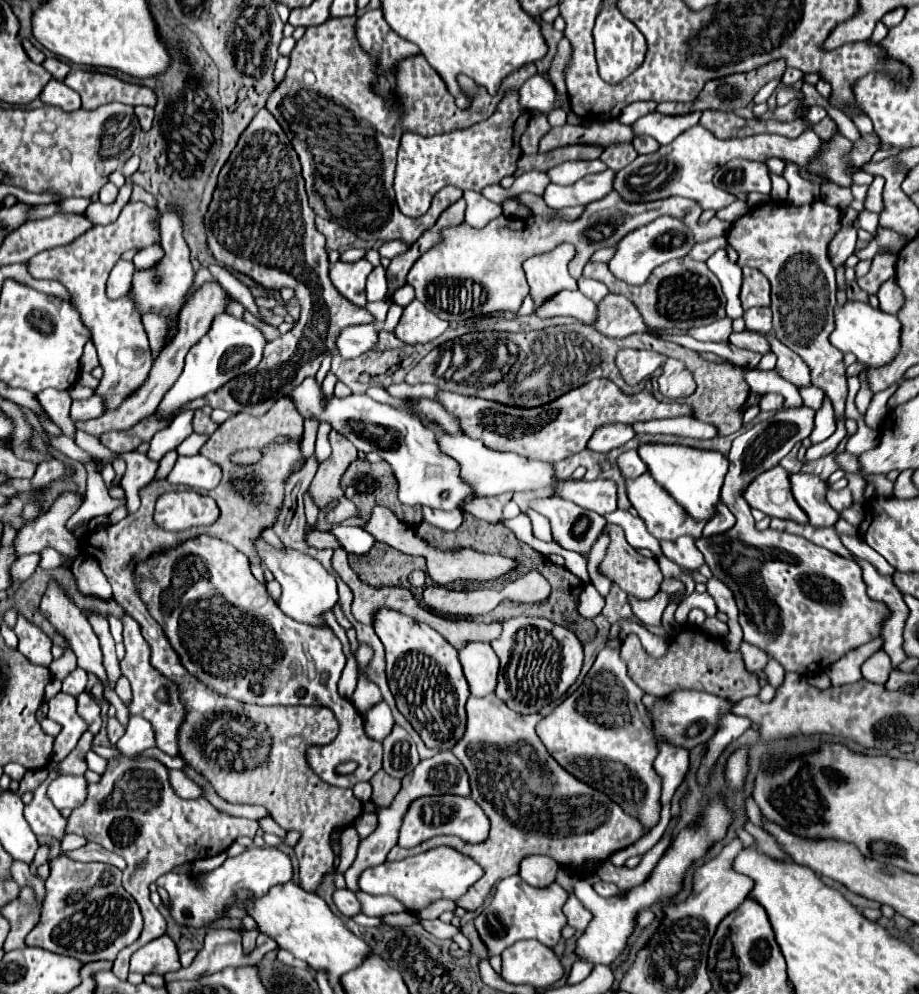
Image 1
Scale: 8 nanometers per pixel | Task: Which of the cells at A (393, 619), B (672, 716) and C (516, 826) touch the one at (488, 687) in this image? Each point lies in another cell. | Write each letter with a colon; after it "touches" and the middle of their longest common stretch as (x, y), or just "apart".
A: touches (463, 674)
B: apart
C: touches (482, 696)

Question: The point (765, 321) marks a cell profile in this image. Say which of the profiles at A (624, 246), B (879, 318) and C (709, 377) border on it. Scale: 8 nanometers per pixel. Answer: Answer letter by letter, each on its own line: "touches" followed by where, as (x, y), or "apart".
A: apart
B: apart
C: apart

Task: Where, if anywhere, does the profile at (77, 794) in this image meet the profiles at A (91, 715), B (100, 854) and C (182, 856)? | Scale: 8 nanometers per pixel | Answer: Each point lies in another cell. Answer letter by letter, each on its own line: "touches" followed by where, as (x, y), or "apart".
A: apart
B: apart
C: touches (84, 798)

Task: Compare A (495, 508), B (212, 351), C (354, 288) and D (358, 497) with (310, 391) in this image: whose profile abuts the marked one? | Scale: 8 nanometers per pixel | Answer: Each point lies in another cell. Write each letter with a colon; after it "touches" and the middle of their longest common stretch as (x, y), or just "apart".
A: touches (466, 500)
B: apart
C: apart
D: touches (395, 477)

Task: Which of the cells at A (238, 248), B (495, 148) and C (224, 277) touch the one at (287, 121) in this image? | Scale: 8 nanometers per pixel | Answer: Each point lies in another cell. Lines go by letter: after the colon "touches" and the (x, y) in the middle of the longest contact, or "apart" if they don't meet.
A: touches (297, 157)
B: touches (432, 134)
C: apart

